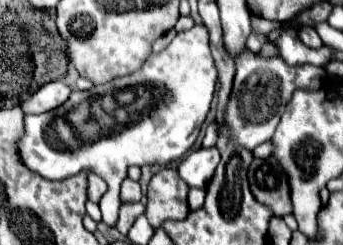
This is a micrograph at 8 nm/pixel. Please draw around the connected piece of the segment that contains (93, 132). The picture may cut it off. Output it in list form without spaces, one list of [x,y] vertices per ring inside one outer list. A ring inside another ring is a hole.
[[[195,25],[193,29],[189,31],[183,31],[183,33],[177,33],[177,37],[171,41],[171,45],[157,53],[157,55],[151,55],[143,67],[131,75],[123,75],[119,79],[113,79],[109,83],[103,83],[99,87],[91,87],[89,91],[73,91],[71,97],[57,109],[49,111],[49,113],[39,113],[39,115],[25,115],[25,131],[19,139],[19,161],[29,169],[29,171],[35,171],[37,175],[43,175],[43,179],[67,179],[67,177],[73,177],[77,175],[79,171],[83,169],[91,169],[93,173],[97,173],[99,177],[103,177],[107,181],[108,190],[106,196],[103,196],[99,202],[99,207],[102,213],[102,220],[107,227],[115,227],[117,225],[117,211],[119,211],[119,185],[121,181],[125,179],[127,175],[127,167],[131,165],[137,165],[137,167],[143,167],[143,165],[167,165],[167,161],[175,161],[179,157],[183,157],[195,143],[197,135],[199,135],[199,129],[209,113],[209,105],[211,105],[211,99],[213,99],[213,93],[215,93],[215,83],[217,83],[217,67],[215,67],[215,61],[211,57],[211,49],[209,49],[209,31],[205,25]]]

